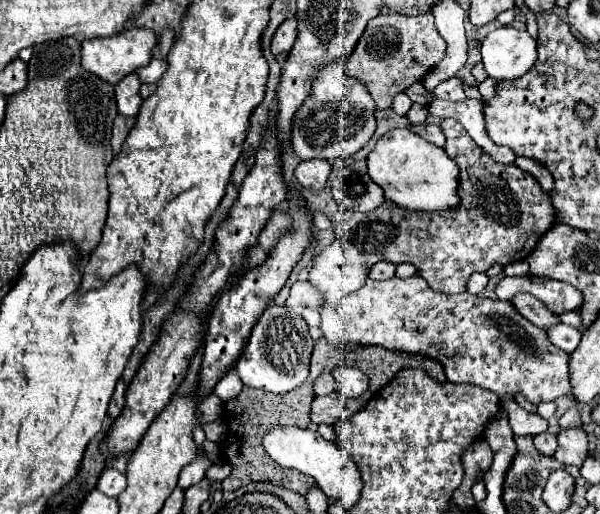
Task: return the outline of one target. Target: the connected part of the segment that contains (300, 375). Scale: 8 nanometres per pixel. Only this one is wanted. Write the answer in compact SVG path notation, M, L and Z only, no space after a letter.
M269 306L249 336L249 342L235 362L235 370L245 386L261 390L279 390L285 394L301 386L309 376L309 358L313 350L313 338L307 332L307 324L301 316L291 314L285 306Z

